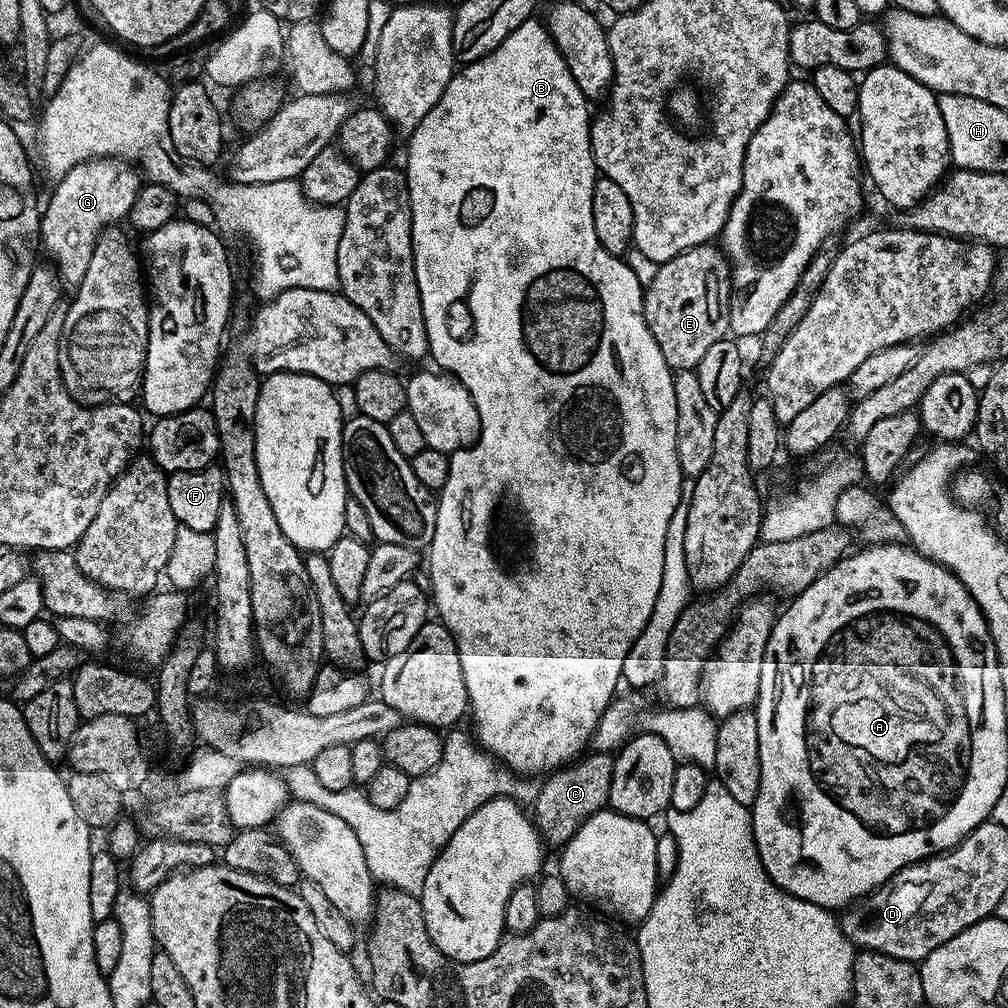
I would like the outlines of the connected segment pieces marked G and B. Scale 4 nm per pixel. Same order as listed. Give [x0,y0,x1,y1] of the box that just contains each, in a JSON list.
[[39,156,142,290],[406,18,686,774]]

